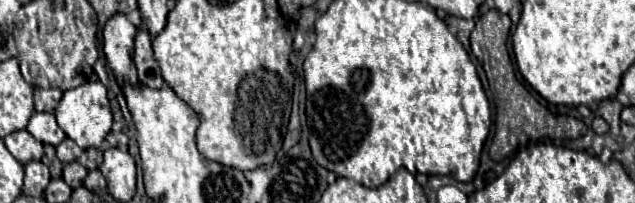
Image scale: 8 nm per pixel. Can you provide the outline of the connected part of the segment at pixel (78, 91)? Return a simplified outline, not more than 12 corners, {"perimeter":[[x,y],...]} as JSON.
{"perimeter":[[102,82],[64,92],[54,116],[82,150],[112,128]]}

